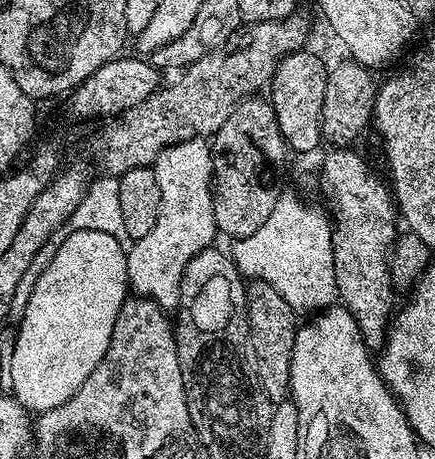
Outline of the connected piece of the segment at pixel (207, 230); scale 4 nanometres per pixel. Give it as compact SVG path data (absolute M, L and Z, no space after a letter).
M194 139L192 141L180 141L178 145L167 147L161 154L158 155L157 160L151 166L153 174L155 175L155 183L159 183L159 219L155 219L155 227L151 227L151 231L147 235L143 235L143 239L133 241L127 249L127 271L129 272L129 284L134 294L142 297L149 297L159 306L159 308L166 311L176 310L181 303L181 284L183 283L183 275L187 263L191 263L191 259L195 255L199 255L199 251L210 248L214 244L213 237L218 236L217 224L215 223L215 211L213 210L213 154L210 146L204 140Z

